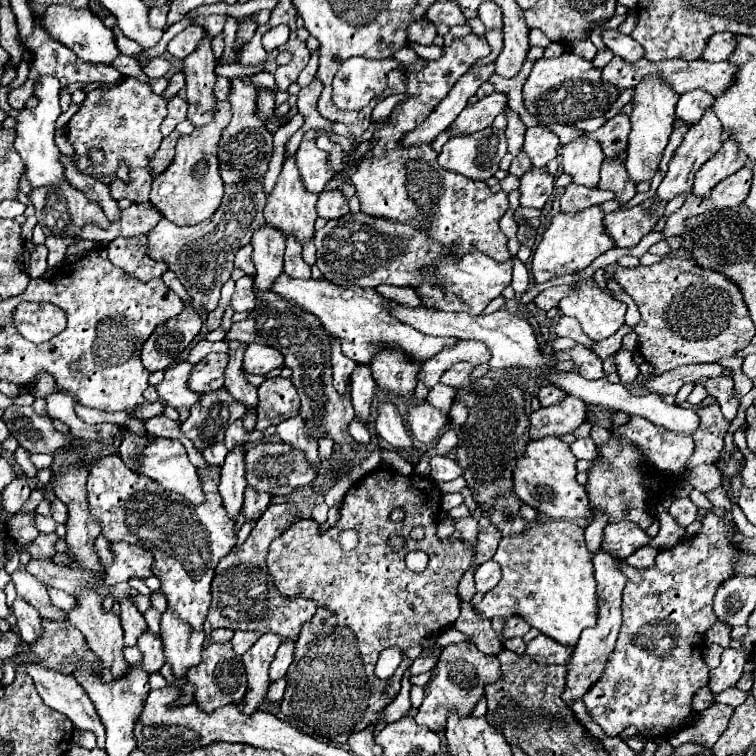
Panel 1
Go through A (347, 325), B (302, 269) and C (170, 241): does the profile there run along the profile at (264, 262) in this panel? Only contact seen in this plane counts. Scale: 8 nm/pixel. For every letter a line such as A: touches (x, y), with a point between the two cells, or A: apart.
A: touches (275, 280)
B: touches (283, 252)
C: touches (254, 231)

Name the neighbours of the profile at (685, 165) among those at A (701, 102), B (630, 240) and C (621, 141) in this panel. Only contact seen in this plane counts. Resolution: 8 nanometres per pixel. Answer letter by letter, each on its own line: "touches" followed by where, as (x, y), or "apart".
A: touches (701, 118)
B: touches (659, 198)
C: apart

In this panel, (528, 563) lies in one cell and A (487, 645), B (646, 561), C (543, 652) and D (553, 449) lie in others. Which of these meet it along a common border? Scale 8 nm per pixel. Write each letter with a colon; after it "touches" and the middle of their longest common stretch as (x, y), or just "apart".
A: touches (480, 615)
B: apart
C: touches (555, 640)
D: touches (566, 519)

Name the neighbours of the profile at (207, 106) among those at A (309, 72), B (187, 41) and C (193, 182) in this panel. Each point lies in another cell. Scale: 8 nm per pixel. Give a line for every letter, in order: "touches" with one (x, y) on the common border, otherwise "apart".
A: apart
B: touches (195, 48)
C: touches (211, 118)

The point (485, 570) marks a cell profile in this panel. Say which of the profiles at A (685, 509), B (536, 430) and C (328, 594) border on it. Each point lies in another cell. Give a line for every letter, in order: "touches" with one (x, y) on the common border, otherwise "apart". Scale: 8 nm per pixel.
A: apart
B: apart
C: touches (484, 563)

